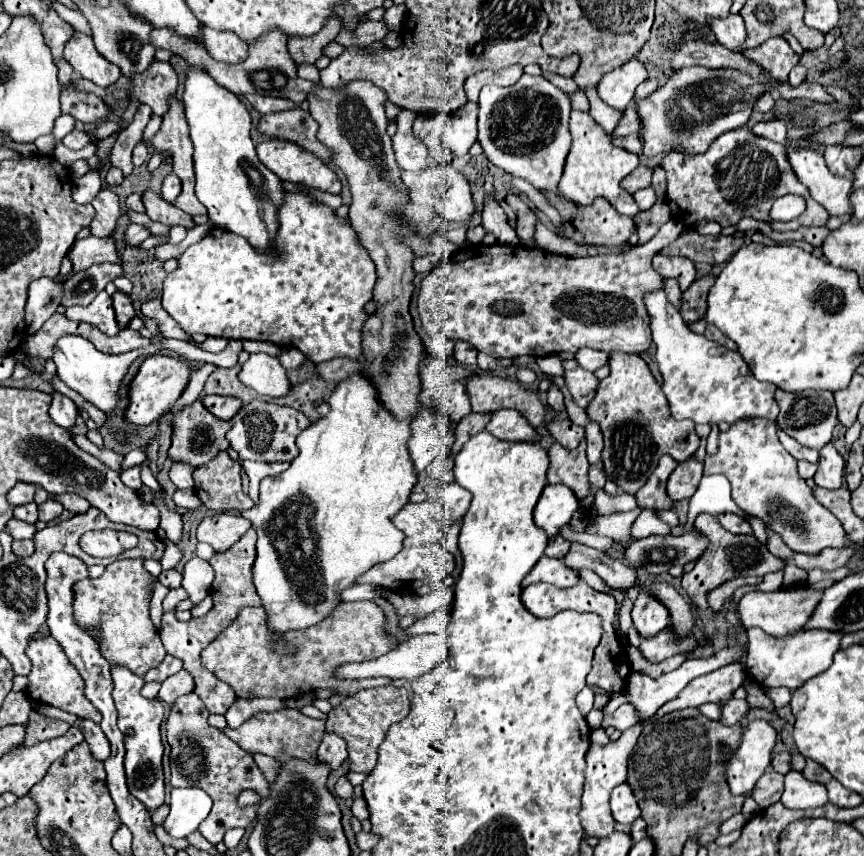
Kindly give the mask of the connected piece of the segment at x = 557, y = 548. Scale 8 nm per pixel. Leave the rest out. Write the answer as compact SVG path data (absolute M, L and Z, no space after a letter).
M556 536L554 540L550 540L548 548L546 548L546 556L552 556L552 558L564 558L564 552L570 548L570 542L564 538L564 536Z

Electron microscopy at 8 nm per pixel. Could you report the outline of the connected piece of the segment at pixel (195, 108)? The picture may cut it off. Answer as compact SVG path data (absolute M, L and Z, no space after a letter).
M190 68L184 90L184 108L190 124L190 136L194 142L194 170L196 170L196 196L208 208L208 218L216 222L216 226L226 228L238 236L248 238L248 242L256 248L256 252L266 256L278 256L272 252L274 238L278 232L278 210L284 204L284 186L282 180L270 172L256 156L254 144L250 140L252 120L244 104L226 88L218 86L204 70Z

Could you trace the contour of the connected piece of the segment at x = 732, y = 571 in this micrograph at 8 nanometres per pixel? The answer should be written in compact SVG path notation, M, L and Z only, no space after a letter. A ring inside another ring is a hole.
M698 514L698 518L694 520L694 526L696 526L696 530L700 530L702 534L706 534L710 538L710 546L708 546L706 554L696 562L694 570L682 576L682 588L686 590L686 594L692 598L692 602L700 610L708 608L706 594L710 590L718 588L720 584L724 584L726 580L736 578L736 576L764 576L768 572L776 572L776 570L784 568L784 562L780 558L772 556L768 552L768 548L756 540L754 534L748 534L748 536L732 534L732 532L720 528L720 522L710 514ZM730 548L736 548L736 550L730 550Z

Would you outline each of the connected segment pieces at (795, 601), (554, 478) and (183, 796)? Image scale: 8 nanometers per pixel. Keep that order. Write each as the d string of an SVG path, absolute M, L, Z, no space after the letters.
M796 588L796 590L776 590L776 592L748 592L738 602L738 616L744 628L762 628L766 634L782 638L796 634L804 628L808 618L812 616L816 604L822 598L822 590L812 588Z
M584 438L574 450L566 450L562 444L554 442L548 452L550 452L548 484L564 484L576 494L578 500L584 500L590 492Z
M174 788L170 814L164 822L164 828L170 836L184 838L204 822L204 818L210 814L210 808L212 798L202 788Z

